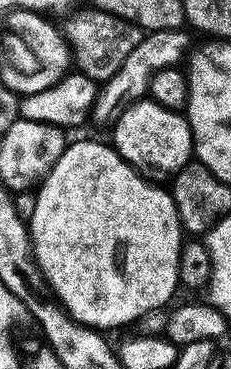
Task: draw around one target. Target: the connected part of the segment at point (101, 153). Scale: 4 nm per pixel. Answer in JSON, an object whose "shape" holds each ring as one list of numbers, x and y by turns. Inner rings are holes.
{"shape":[[76,141,73,145,72,142,65,144,58,163,54,163,54,167,35,190,34,215,26,223,32,238,32,253,36,256,36,265,40,269,41,275,47,279,56,298,79,325,86,325,90,329,101,331,116,329,119,325,129,324,128,326,131,326,139,321,142,315,155,314,156,309,162,308,175,295,176,289,178,290,180,250,185,245,186,233,181,226,180,216,171,192,167,188,159,189,156,185,159,184,153,183,149,178,137,173,127,161,120,158,120,154,111,144,103,145,100,141]]}

